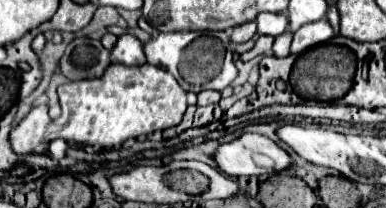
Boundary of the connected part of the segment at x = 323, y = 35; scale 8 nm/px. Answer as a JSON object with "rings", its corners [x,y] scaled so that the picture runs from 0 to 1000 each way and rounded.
{"rings":[[[847,91],[832,101],[811,101],[801,120],[785,120],[780,139],[769,139],[769,159],[759,168],[759,207],[754,207],[754,255],[785,255],[790,236],[842,207],[863,178],[863,130],[852,120]]]}

